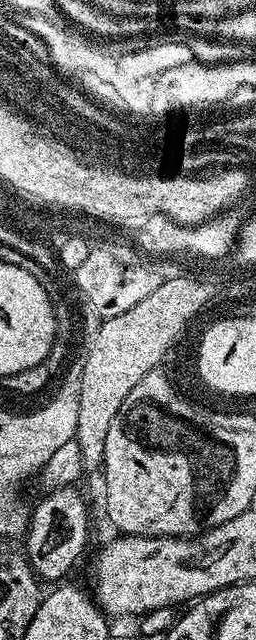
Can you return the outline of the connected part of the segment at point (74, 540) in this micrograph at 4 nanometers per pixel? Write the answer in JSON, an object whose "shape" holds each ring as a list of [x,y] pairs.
{"shape":[[[75,487],[56,489],[45,493],[44,497],[32,508],[27,532],[24,536],[24,552],[35,571],[43,581],[61,581],[77,562],[88,542],[90,532],[90,510]]]}

